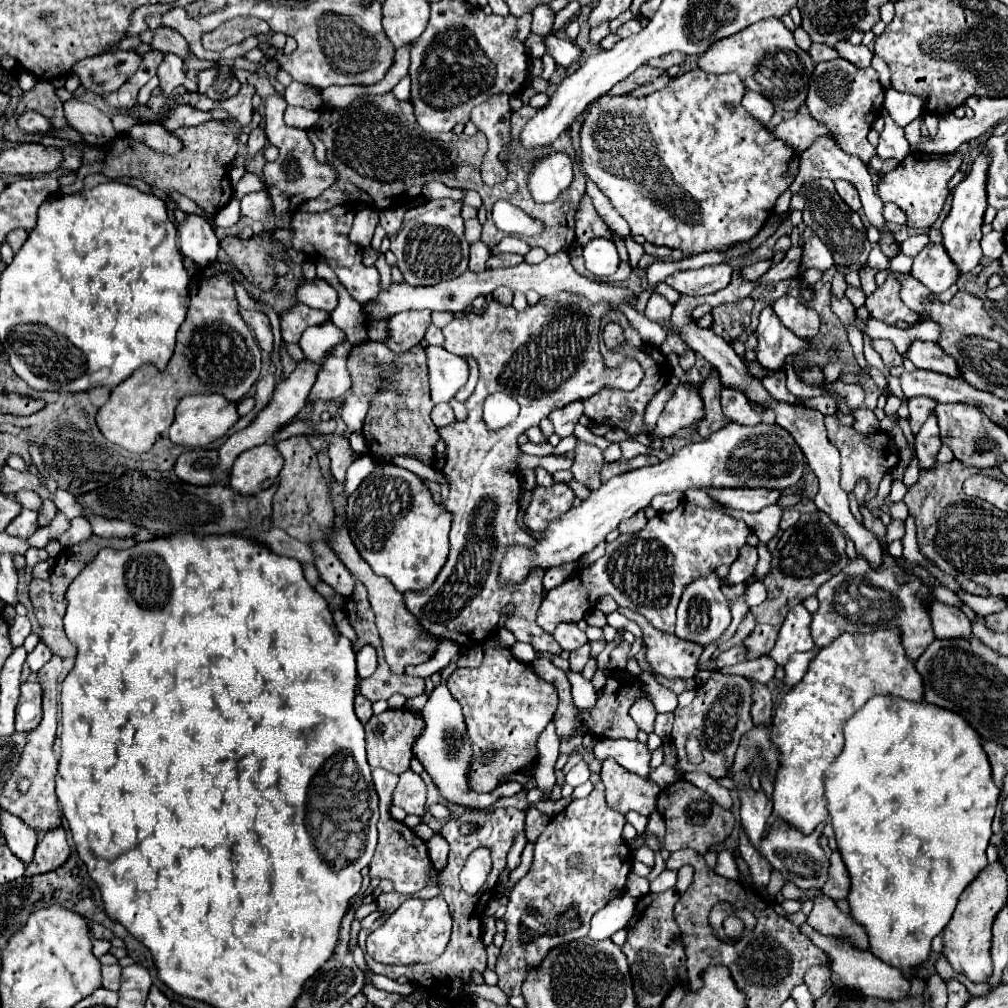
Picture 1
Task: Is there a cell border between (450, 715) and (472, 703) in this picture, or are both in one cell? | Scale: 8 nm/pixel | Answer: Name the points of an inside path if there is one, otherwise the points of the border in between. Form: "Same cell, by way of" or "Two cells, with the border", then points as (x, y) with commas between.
Two cells, with the border (445, 683), (451, 695), (461, 704), (467, 733), (471, 738), (472, 744), (474, 744), (474, 757), (470, 768), (470, 786), (472, 790), (476, 791)

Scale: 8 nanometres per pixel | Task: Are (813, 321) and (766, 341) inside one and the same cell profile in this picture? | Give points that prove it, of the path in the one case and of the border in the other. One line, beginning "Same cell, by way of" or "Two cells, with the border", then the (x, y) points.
Two cells, with the border (770, 306), (787, 329), (790, 329), (801, 339), (811, 340)

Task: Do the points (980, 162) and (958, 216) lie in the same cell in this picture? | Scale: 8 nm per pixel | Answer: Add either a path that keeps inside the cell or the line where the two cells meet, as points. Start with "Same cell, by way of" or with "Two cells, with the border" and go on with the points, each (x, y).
Same cell, by way of (966, 214)

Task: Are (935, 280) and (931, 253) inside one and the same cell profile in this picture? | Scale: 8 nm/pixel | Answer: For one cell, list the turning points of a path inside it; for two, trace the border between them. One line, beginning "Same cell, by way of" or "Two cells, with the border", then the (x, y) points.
Same cell, by way of (934, 279), (940, 261)

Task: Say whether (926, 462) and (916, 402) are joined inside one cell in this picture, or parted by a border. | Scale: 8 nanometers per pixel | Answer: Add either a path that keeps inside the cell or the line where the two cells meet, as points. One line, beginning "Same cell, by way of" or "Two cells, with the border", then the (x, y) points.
Two cells, with the border (915, 434), (917, 434), (921, 430), (923, 423), (925, 423), (925, 421), (927, 421), (927, 419), (929, 418), (929, 415), (932, 412), (934, 412)

